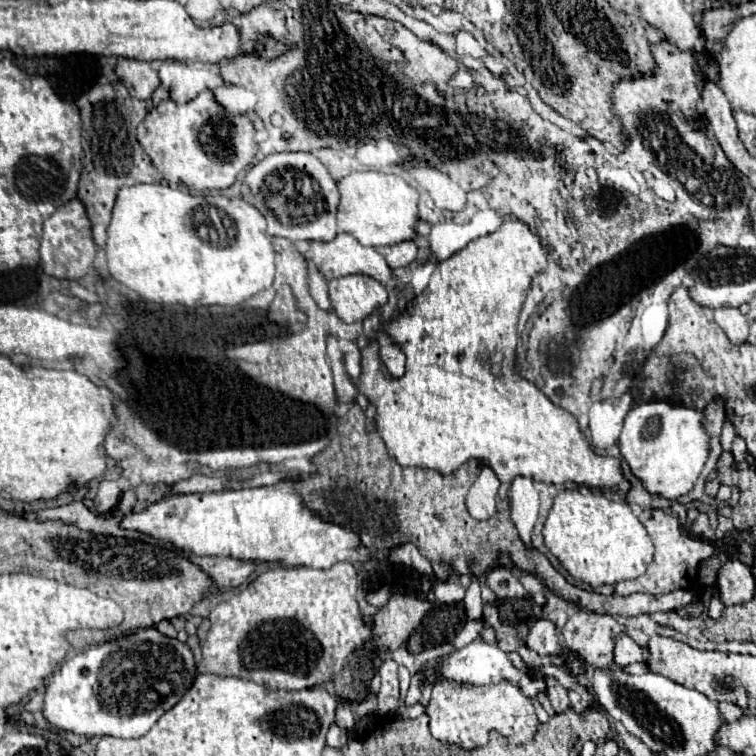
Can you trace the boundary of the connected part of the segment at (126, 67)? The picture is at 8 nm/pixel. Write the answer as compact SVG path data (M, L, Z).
M119 58L117 66L115 66L115 74L127 86L129 94L139 98L139 100L151 98L151 94L159 86L157 72L151 68L149 62Z

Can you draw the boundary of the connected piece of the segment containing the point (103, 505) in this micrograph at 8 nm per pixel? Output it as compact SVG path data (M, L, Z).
M101 480L95 496L95 510L99 514L107 514L119 504L119 500L121 500L121 490L117 488L117 484L113 480Z

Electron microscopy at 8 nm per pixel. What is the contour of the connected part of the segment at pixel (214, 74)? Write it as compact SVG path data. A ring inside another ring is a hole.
M163 62L159 68L159 78L163 88L171 94L177 104L193 100L205 88L223 86L219 66L215 64L183 64L183 62Z

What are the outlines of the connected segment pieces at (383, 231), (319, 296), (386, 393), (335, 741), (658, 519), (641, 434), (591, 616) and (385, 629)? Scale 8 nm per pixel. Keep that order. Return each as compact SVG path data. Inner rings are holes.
M353 172L353 174L345 176L343 180L339 180L337 186L341 192L341 204L339 204L339 212L337 212L337 224L339 224L341 232L355 236L363 246L393 246L393 244L399 244L403 240L415 240L415 236L417 236L415 226L419 222L419 192L413 186L409 186L401 176L389 176L389 174L381 174L381 172Z
M319 270L309 272L307 282L309 282L309 292L311 292L313 300L317 302L317 306L329 310L331 302L329 302L329 294L327 294L327 280L323 278L323 274Z
M505 222L497 232L469 242L463 250L439 262L429 286L415 296L413 310L391 320L387 332L403 346L407 354L407 372L399 380L387 380L379 372L377 344L371 342L363 350L363 372L357 390L377 406L377 428L387 444L389 454L401 466L433 468L441 474L451 474L463 462L477 458L491 466L501 482L511 482L515 476L531 476L549 484L585 484L599 488L605 496L625 500L631 490L623 476L621 462L613 456L601 456L591 450L579 430L577 418L553 404L535 384L521 380L513 368L517 344L517 318L531 290L531 282L547 268L551 246L543 244L525 222Z
M333 724L327 732L327 746L331 748L343 748L347 742L347 732L341 730L337 724Z
M645 508L639 512L639 520L641 524L647 528L647 534L651 536L653 544L655 544L655 558L649 564L647 572L635 580L627 580L627 582L619 582L615 586L615 592L619 596L629 596L635 592L645 592L645 594L667 594L673 592L677 588L691 588L697 582L697 566L701 560L709 558L715 548L711 542L705 540L697 540L693 536L687 536L685 530L681 530L679 520L675 516L671 516L669 512L663 510L655 510L655 508Z
M639 400L627 412L619 448L633 474L643 480L651 494L677 500L689 494L709 458L709 434L705 430L705 410L685 408L667 400Z
M591 610L575 612L563 626L563 638L571 652L595 668L613 664L615 638L625 632L625 626L609 614Z
M395 594L391 600L373 616L373 644L383 650L397 650L403 646L411 632L421 624L423 616L431 610L431 602L409 596Z

